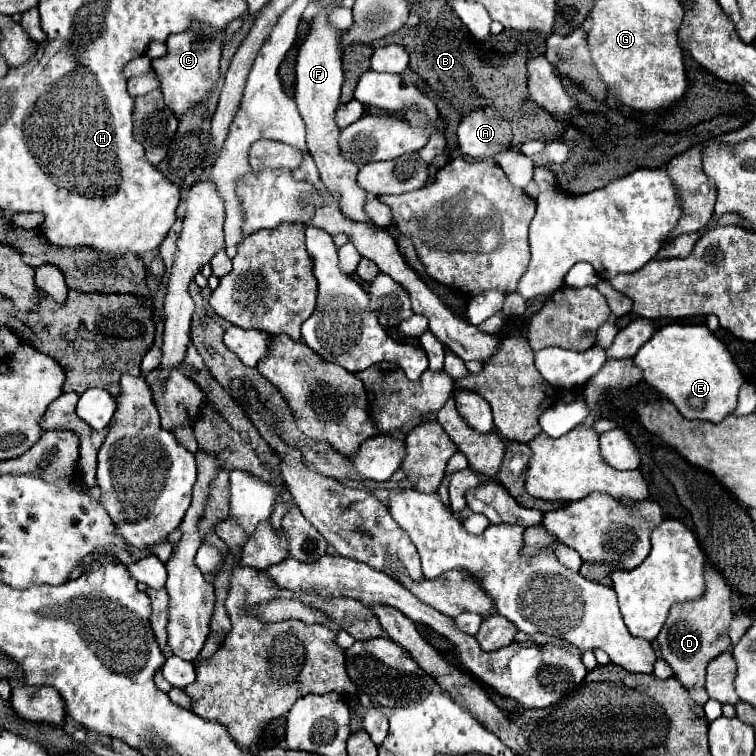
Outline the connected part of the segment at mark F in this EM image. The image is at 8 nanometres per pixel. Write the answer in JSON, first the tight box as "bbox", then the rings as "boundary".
{"bbox":[295,6,369,222],"boundary":[[[331,6],[323,8],[315,18],[307,40],[303,42],[299,56],[297,56],[297,82],[295,82],[295,102],[299,114],[307,126],[307,148],[313,156],[321,180],[329,192],[333,192],[339,200],[341,212],[345,218],[353,218],[353,222],[369,222],[365,214],[365,198],[367,192],[357,186],[357,166],[343,158],[339,150],[339,126],[335,122],[335,110],[339,106],[339,94],[343,84],[343,70],[341,70],[341,56],[339,56],[339,36],[341,32],[335,30],[327,22],[327,14]]]}

